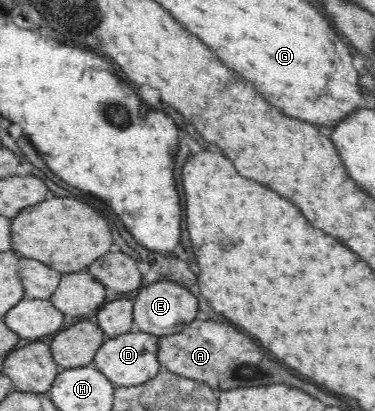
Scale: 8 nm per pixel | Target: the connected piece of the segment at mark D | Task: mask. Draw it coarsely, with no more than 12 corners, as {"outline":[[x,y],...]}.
{"outline":[[156,335],[106,338],[92,365],[115,386],[143,383],[162,369]]}

